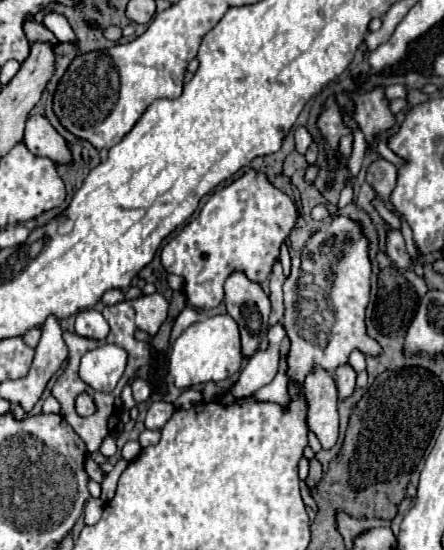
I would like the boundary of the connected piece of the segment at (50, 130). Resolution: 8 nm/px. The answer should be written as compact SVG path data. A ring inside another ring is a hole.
M30 116L26 122L24 144L36 156L46 156L54 164L74 164L72 150L68 142L56 132L56 128L44 116Z

